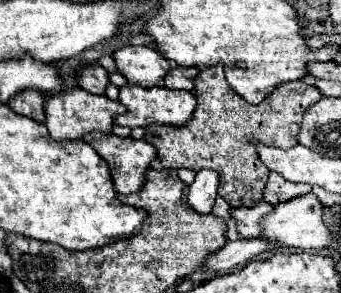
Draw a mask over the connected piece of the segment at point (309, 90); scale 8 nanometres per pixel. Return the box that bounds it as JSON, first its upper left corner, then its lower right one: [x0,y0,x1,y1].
[146,67,322,207]

